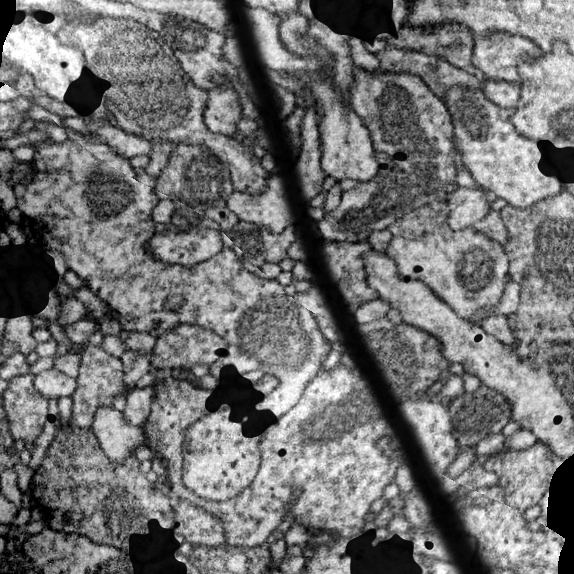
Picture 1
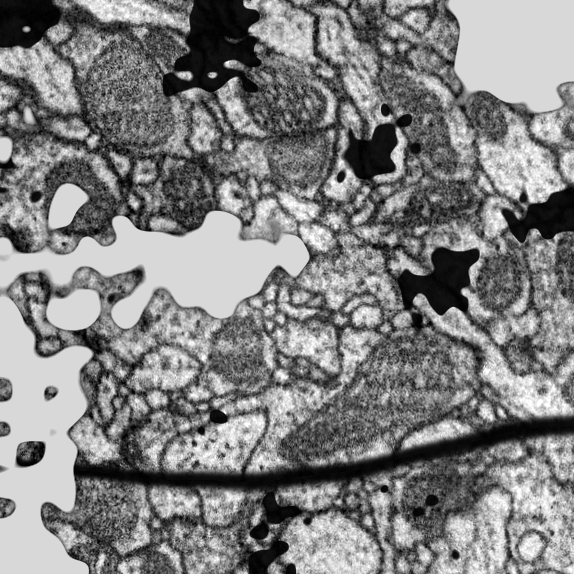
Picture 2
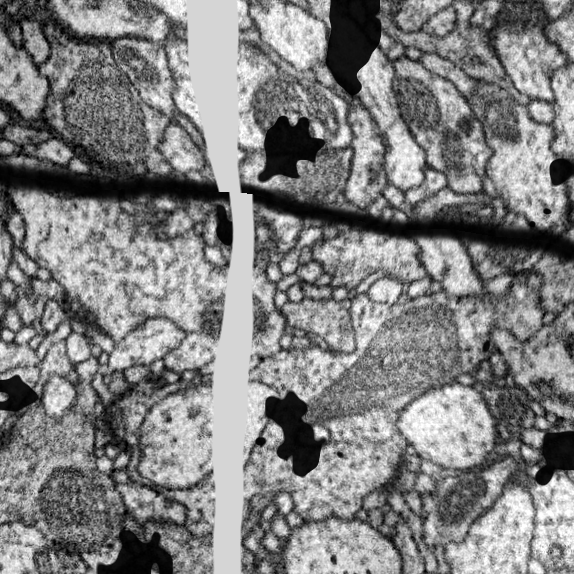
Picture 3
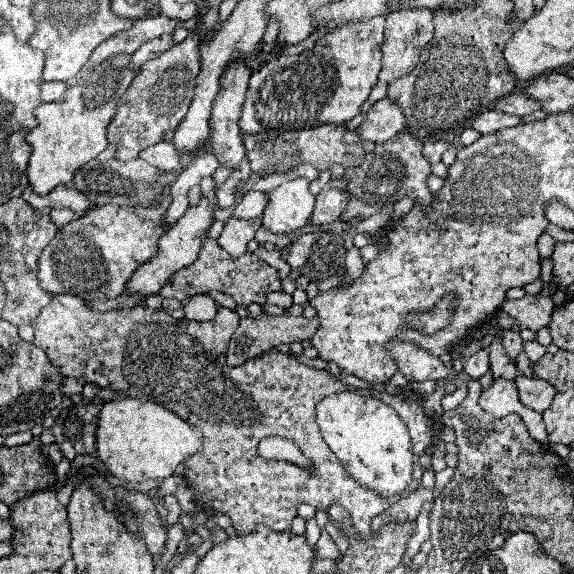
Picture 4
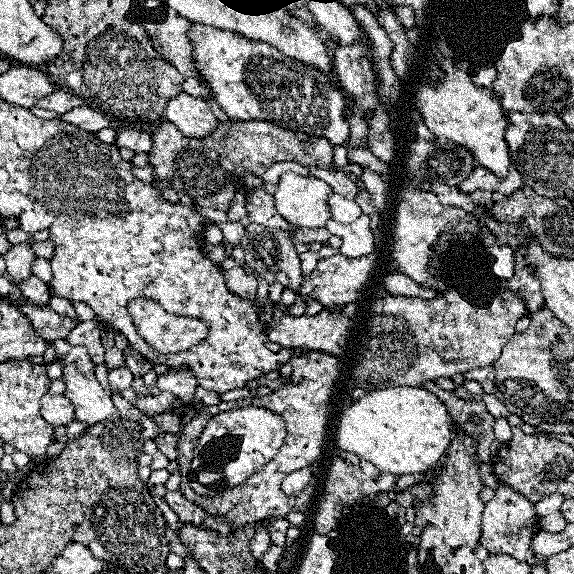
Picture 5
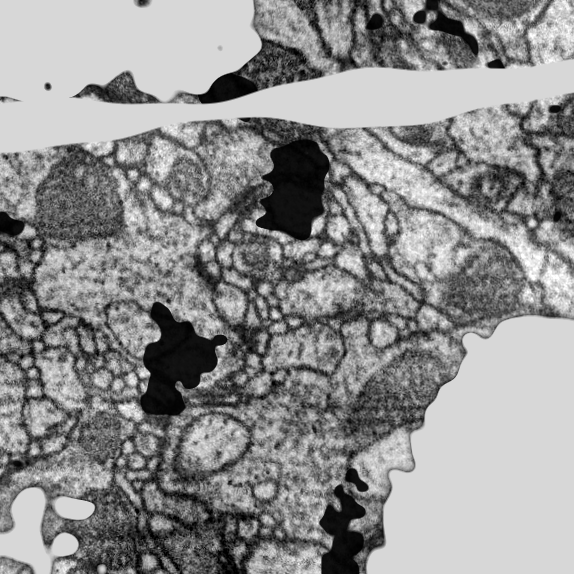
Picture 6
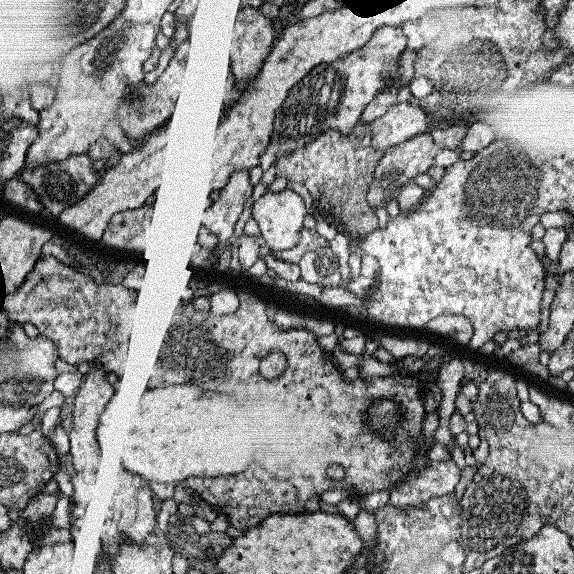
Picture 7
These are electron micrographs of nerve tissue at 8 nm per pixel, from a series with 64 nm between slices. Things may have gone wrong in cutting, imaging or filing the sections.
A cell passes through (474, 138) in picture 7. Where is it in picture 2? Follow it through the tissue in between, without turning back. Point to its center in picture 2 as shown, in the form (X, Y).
(75, 131)

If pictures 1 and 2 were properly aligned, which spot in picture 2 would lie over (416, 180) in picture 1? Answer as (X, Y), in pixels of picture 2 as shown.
(445, 189)

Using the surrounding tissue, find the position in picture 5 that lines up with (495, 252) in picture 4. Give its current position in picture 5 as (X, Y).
(97, 261)

